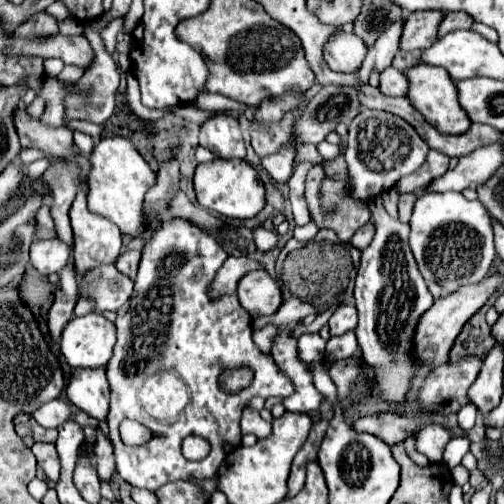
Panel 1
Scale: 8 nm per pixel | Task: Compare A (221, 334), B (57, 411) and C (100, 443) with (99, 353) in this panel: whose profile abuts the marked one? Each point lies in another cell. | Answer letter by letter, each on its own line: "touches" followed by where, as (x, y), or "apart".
A: touches (114, 344)
B: apart
C: apart

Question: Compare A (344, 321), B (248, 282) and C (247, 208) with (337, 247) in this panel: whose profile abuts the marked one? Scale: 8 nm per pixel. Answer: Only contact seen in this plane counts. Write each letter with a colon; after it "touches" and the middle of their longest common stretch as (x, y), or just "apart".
A: touches (341, 304)
B: touches (280, 303)
C: apart

